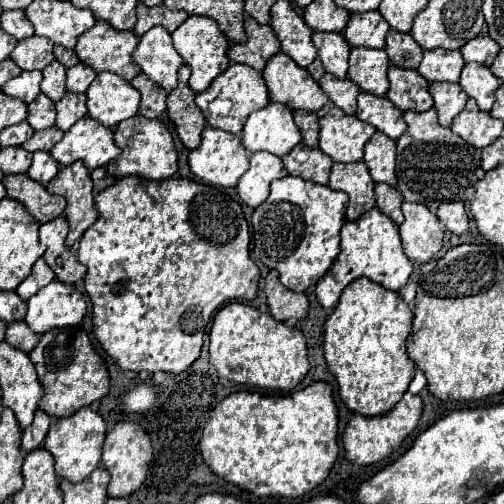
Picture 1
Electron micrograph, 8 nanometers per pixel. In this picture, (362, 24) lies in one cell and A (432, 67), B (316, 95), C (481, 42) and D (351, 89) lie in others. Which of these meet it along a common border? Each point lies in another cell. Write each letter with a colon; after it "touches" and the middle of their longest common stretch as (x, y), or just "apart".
A: apart
B: apart
C: apart
D: apart

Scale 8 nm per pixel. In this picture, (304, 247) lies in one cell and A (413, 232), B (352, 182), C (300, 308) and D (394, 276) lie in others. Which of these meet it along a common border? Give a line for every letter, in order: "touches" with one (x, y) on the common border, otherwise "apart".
A: apart
B: touches (347, 198)
C: touches (282, 283)
D: touches (336, 256)

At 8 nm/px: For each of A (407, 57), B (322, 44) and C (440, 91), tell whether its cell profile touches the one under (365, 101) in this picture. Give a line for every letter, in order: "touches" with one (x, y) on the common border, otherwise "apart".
A: apart
B: apart
C: apart

